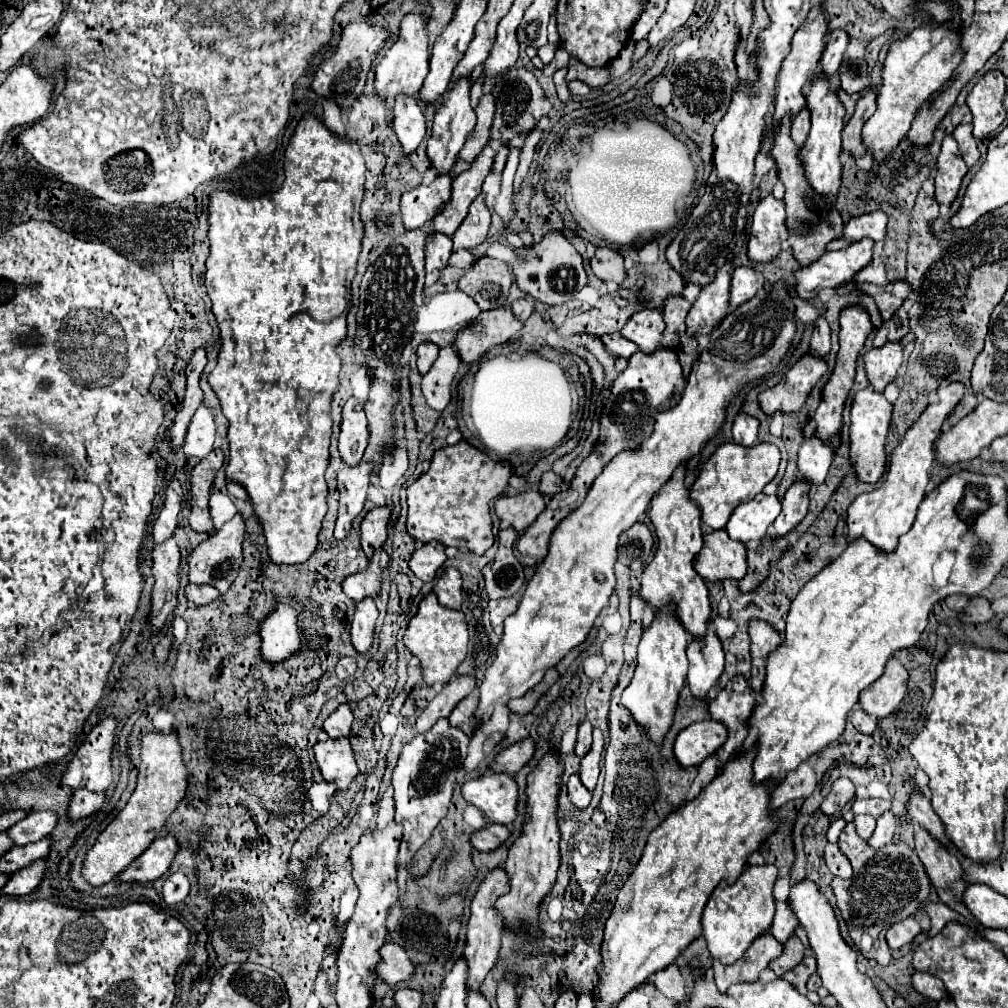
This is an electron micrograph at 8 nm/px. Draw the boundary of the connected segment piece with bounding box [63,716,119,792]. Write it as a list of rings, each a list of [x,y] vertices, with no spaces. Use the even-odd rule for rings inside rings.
[[[109,716],[89,732],[87,740],[63,772],[63,784],[67,784],[73,790],[85,788],[91,792],[105,792],[111,786],[111,752],[115,744],[117,722],[117,718]]]

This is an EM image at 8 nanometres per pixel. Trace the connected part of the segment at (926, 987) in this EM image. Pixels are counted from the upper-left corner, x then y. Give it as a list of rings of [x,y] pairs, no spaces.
[[[917,972],[913,976],[913,986],[927,998],[931,1000],[941,1000],[947,992],[945,992],[945,986],[943,986],[943,980],[933,976],[933,974],[927,974],[927,972]]]

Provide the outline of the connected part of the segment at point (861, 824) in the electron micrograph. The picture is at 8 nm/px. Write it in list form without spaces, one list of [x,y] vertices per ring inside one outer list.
[[[855,816],[853,824],[857,828],[857,834],[863,840],[869,840],[873,836],[873,830],[875,830],[875,818],[873,816]]]

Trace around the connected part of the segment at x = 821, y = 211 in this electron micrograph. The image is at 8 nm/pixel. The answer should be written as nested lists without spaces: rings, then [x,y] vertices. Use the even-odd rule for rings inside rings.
[[[785,118],[785,122],[781,122],[781,130],[777,130],[777,138],[773,140],[771,156],[775,158],[779,180],[785,184],[785,198],[783,200],[787,206],[789,246],[791,246],[793,256],[799,262],[799,266],[809,266],[825,254],[825,246],[829,242],[841,238],[843,220],[841,220],[841,214],[835,210],[835,206],[825,202],[825,198],[821,198],[821,194],[817,194],[813,190],[813,186],[809,186],[809,180],[805,180],[805,170],[801,170],[801,158],[797,158],[799,148],[789,138],[791,120],[793,118]]]

